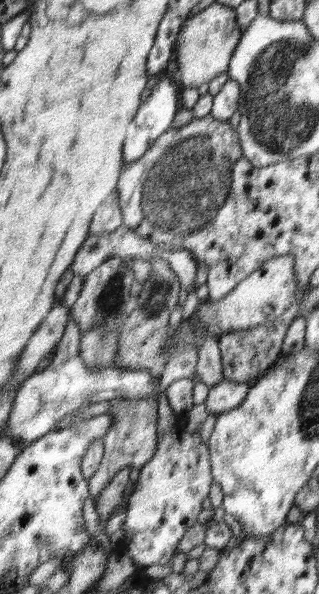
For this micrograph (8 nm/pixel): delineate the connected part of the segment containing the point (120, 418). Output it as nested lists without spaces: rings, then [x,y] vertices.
[[[111,399],[107,414],[112,417],[112,429],[102,436],[104,439],[104,457],[99,469],[89,478],[89,495],[94,499],[105,486],[121,471],[127,467],[143,469],[151,461],[157,451],[159,435],[157,435],[157,405],[153,399]]]

